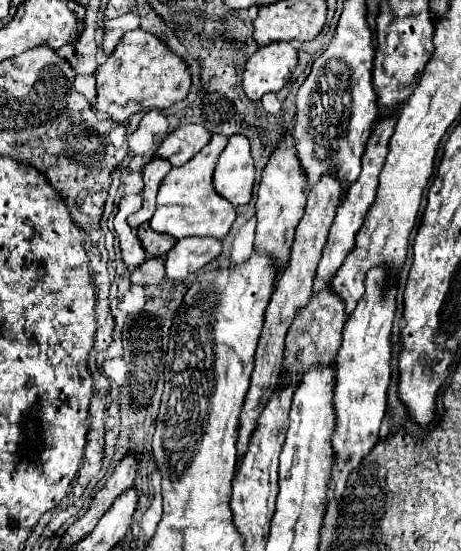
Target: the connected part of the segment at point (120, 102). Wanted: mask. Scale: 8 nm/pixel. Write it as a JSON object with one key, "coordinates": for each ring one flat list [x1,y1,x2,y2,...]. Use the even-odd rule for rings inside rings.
{"coordinates":[[145,30,127,32,105,64,95,70,97,104,95,110,107,112,111,120,125,122,143,108,169,108,185,100,191,88,191,70,161,38]]}

